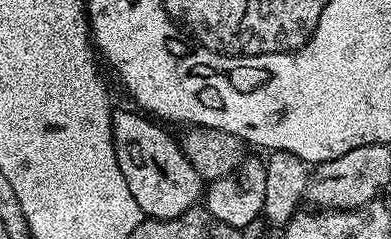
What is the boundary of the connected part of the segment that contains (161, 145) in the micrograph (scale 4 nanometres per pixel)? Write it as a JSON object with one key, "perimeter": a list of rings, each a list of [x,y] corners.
{"perimeter":[[[115,111],[110,118],[110,133],[116,162],[120,162],[120,174],[124,174],[124,182],[128,182],[128,190],[132,190],[132,198],[136,198],[136,206],[140,206],[143,217],[171,220],[203,199],[203,178],[182,153],[181,143],[175,137],[173,140],[162,129],[165,127],[161,123],[141,111],[133,111]]]}

